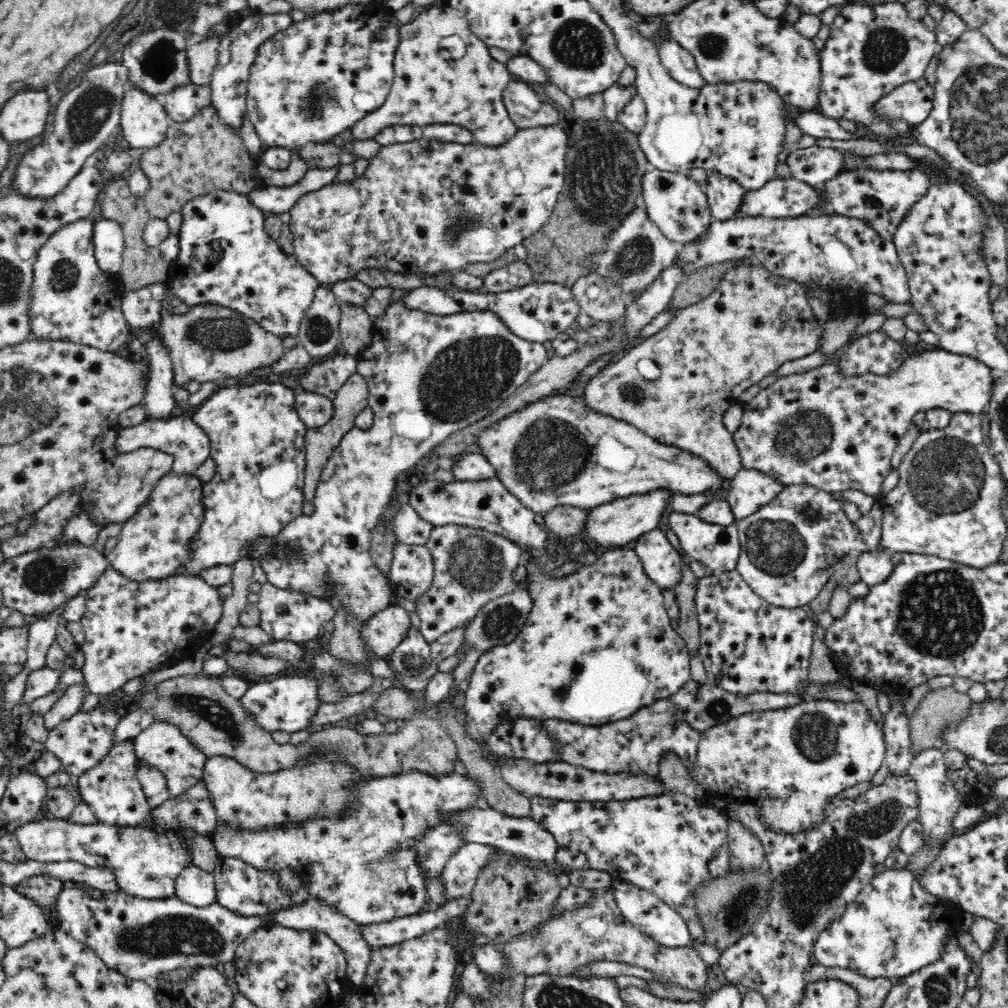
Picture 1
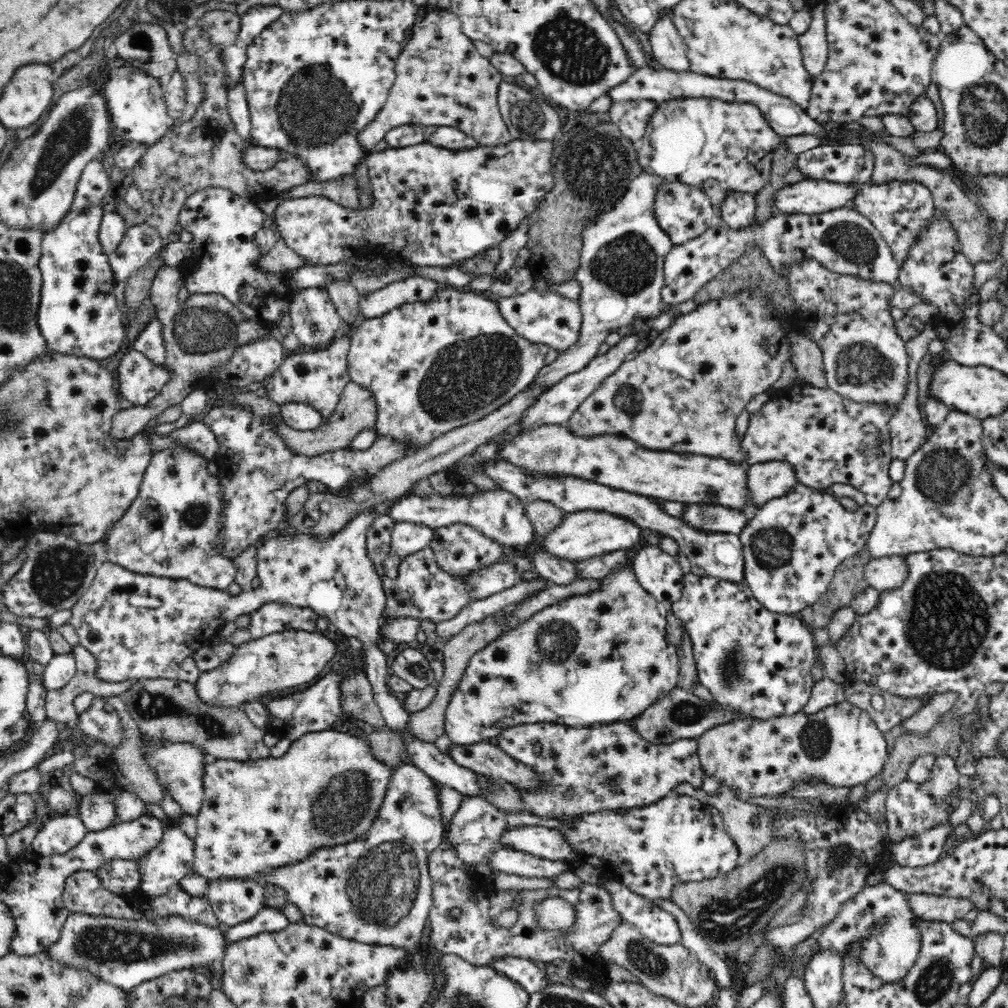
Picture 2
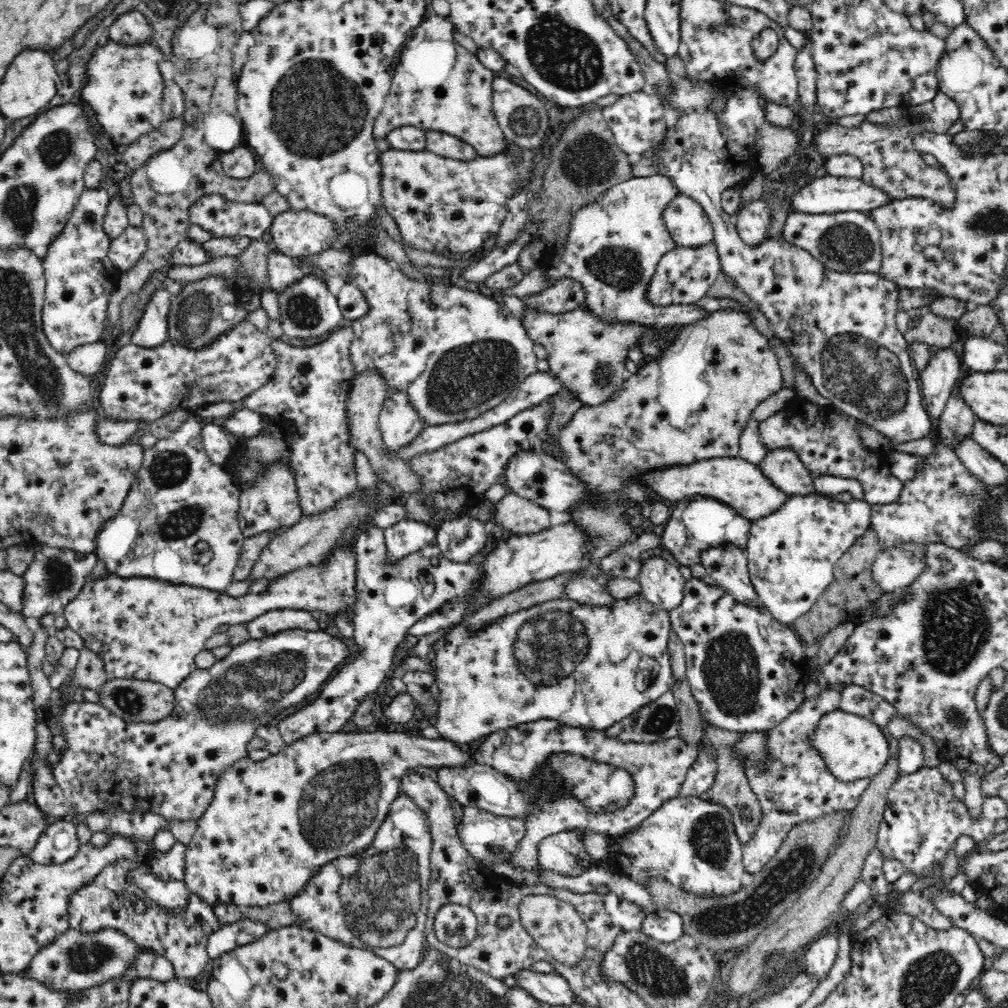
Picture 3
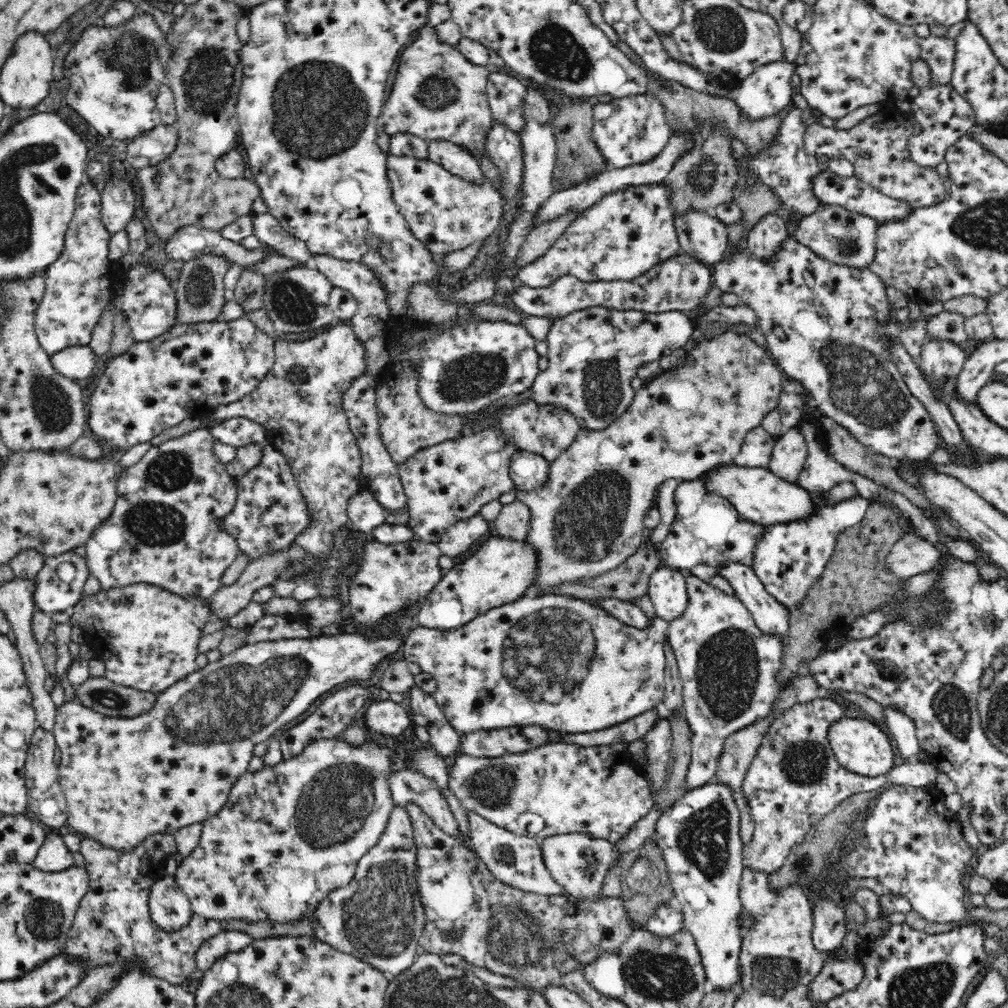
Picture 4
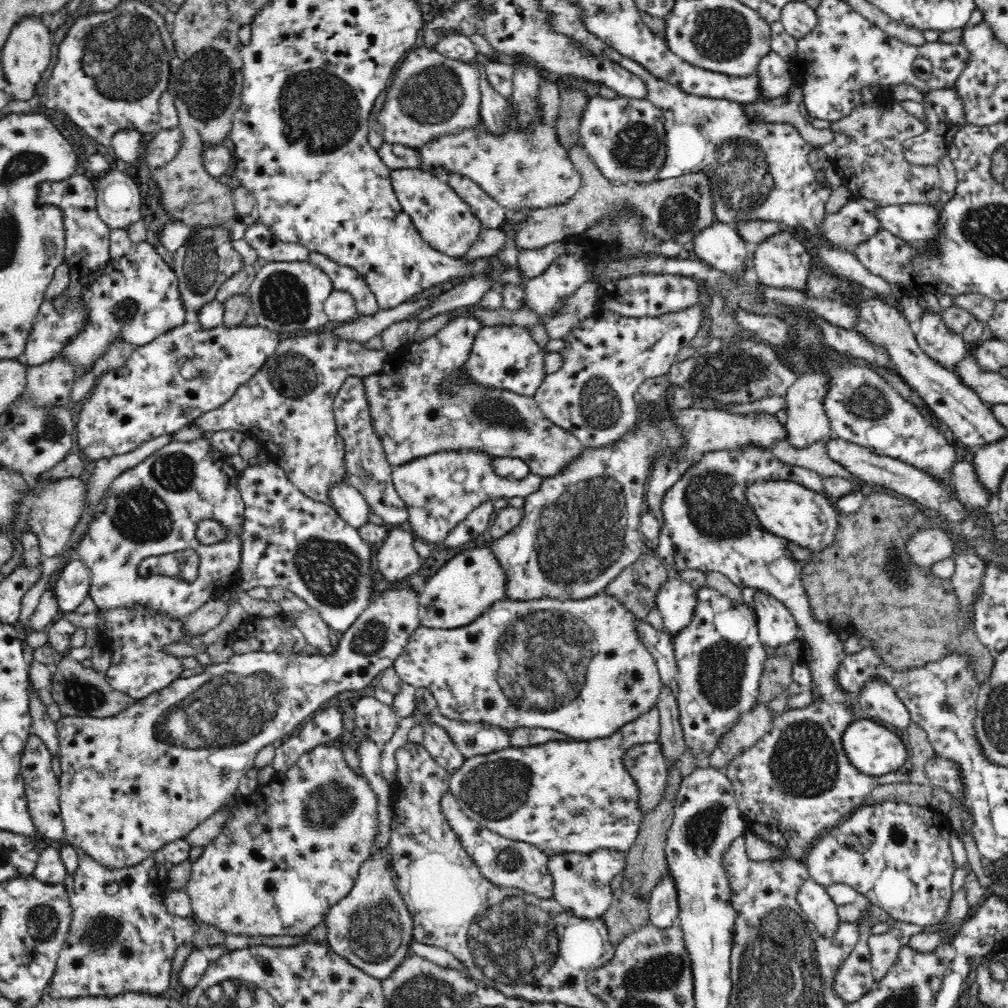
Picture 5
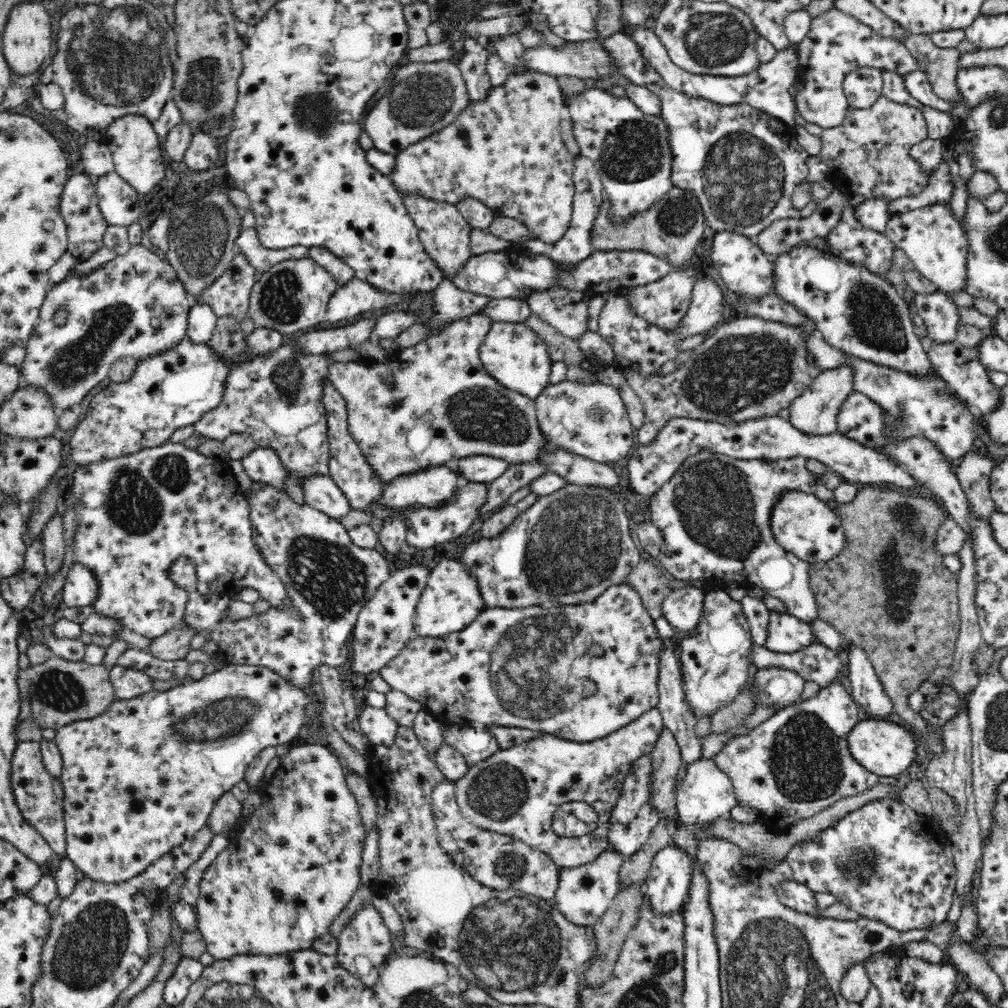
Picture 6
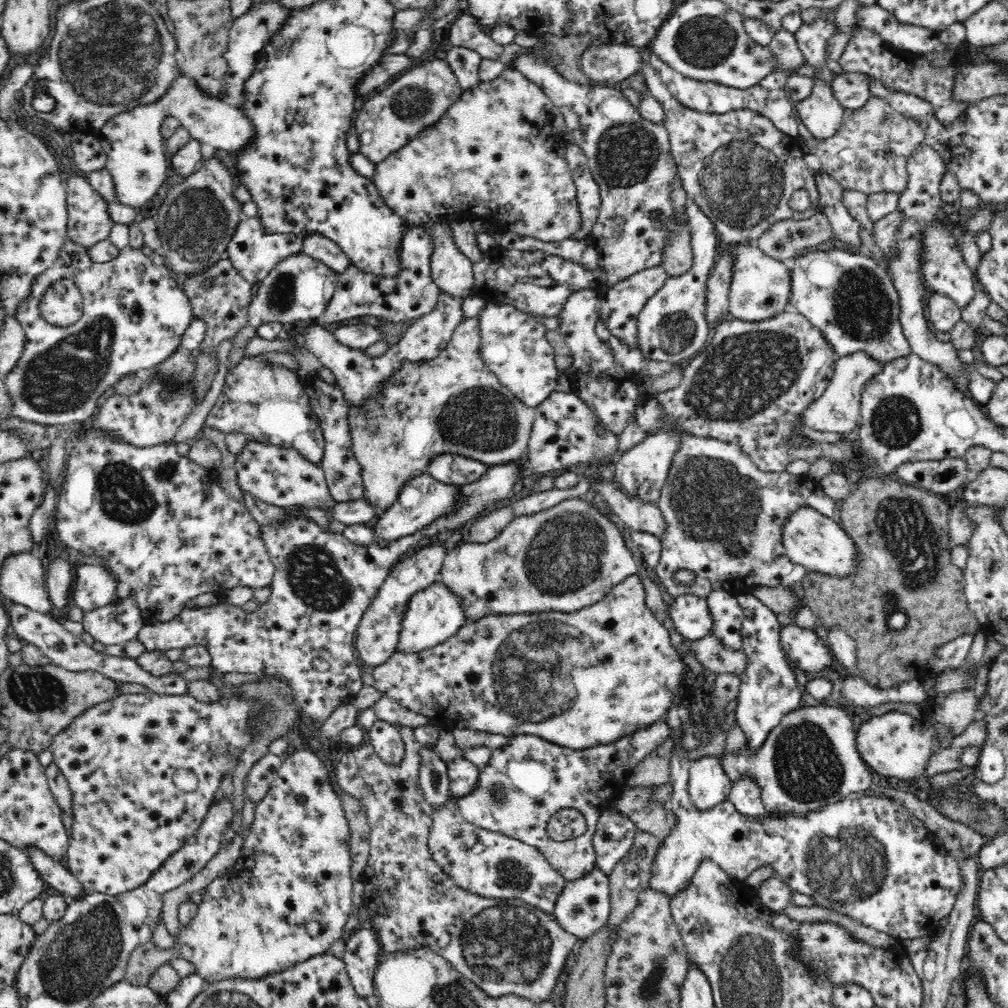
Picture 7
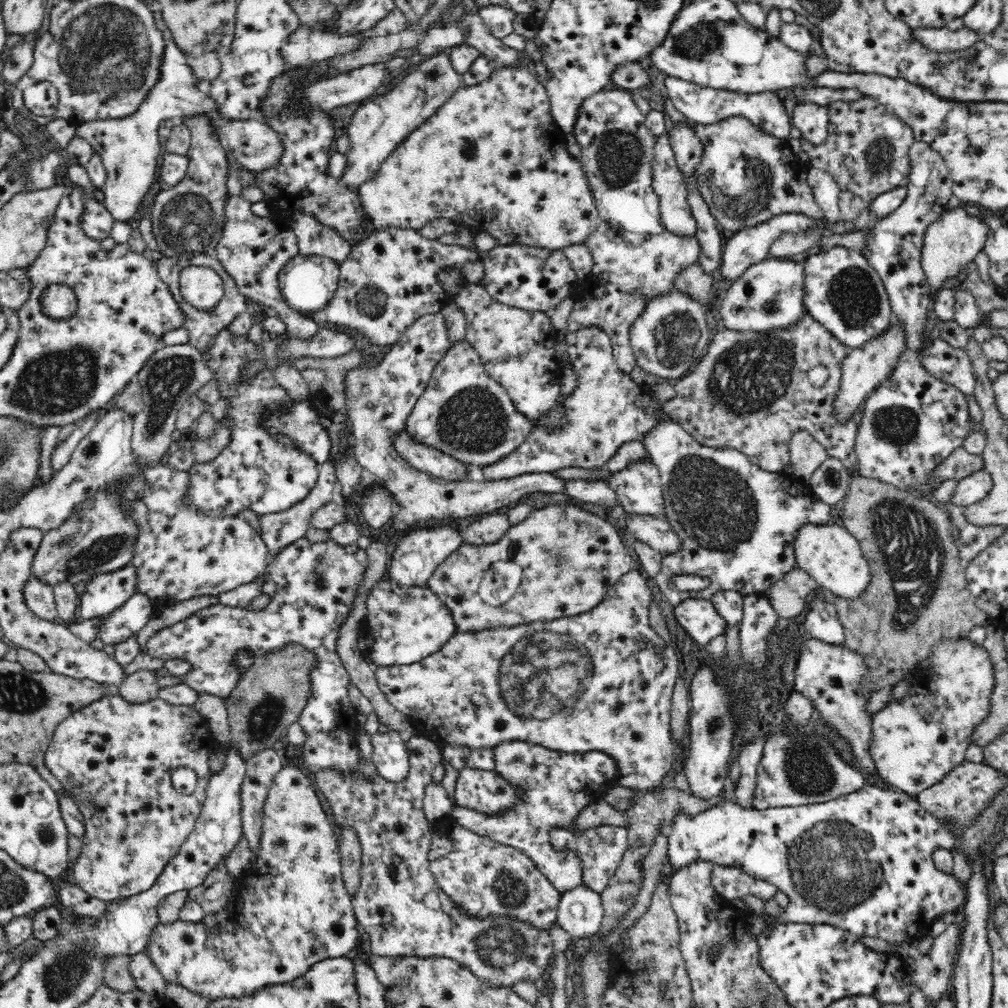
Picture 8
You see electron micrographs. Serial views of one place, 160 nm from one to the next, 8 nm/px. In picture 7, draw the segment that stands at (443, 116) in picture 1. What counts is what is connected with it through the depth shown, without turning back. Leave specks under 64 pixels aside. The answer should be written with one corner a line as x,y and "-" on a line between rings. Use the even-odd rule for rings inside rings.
434,59
406,70
386,90
368,99
358,112
354,120
354,132
360,141
359,153
374,165
380,164
427,127
436,125
463,92
445,59

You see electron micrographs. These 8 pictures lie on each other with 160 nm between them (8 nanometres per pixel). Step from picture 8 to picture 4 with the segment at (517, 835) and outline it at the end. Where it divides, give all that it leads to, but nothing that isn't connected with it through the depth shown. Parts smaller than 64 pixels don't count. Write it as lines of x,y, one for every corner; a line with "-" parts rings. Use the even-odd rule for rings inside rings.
548,743
526,752
478,758
461,755
449,771
449,789
462,806
518,836
542,841
551,836
584,833
594,839
618,844
653,808
651,784
626,757
626,744
579,747
576,744

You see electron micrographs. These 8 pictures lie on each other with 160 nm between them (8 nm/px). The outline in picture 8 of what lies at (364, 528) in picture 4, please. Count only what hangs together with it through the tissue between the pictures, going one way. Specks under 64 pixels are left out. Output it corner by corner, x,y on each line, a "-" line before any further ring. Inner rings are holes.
228,326
220,328
212,341
202,352
204,365
213,373
212,381
218,383
220,398
228,400
223,424
230,431
230,440
214,460
196,463
188,470
188,490
182,498
184,507
194,507
200,515
210,517
227,517
238,515
242,510
253,510
258,516
282,512
303,501
317,484
319,463
299,448
299,445
289,437
282,437
267,429
263,422
270,415
283,415
296,400
292,399
285,388
276,382
270,368
258,372
254,376
243,375
243,367
251,361
265,361
266,356
262,345
252,342
247,334
232,333

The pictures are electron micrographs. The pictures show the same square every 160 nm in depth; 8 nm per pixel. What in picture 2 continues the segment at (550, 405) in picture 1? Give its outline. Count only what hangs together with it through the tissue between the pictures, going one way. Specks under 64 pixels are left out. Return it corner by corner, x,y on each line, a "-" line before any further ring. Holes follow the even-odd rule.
544,425
533,428
533,431
516,435
510,442
505,442
499,452
500,460
521,466
528,474
552,474
558,476
577,476
632,494
654,497
663,501
678,501
684,504
704,503
722,505
726,508
738,509
746,514
752,514
756,506
751,506
748,492
748,465
745,462
704,456
676,454
672,452
649,451
624,435
602,435
597,437
578,437
572,434
565,425

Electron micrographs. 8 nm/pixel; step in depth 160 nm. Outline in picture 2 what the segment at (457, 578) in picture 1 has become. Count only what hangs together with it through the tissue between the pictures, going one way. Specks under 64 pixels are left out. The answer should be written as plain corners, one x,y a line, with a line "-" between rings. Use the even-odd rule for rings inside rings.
454,522
440,528
433,529
433,539
430,547
442,571
449,574
470,574
498,563
498,558
504,554
500,543
488,538
483,532
469,524

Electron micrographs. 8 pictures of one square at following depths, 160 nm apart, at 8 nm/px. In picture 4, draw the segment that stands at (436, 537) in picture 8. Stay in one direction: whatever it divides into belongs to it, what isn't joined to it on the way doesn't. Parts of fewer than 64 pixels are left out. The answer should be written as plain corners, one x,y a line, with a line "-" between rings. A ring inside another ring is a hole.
390,624
380,630
374,636
359,634
339,634
337,636
324,636
304,639
304,640
278,640
276,642
262,642
257,644
247,644
238,648
235,652
221,655
213,663
208,663
203,668
177,680
166,690
156,693
156,702
153,708
146,713
141,713
134,717
110,717
93,712
92,710
81,706
76,701
67,702
60,708
57,708
57,716
53,735
56,746
61,751
61,761
58,767
59,783
62,785
62,792
66,799
67,822
74,829
76,834
83,838
88,837
96,840
96,843
102,844
102,847
110,848
116,854
128,854
134,852
135,848
142,844
147,836
158,833
168,833
173,835
181,828
194,823
204,822
212,815
215,815
230,798
230,791
234,783
248,771
248,764
254,756
253,748
256,744
269,741
272,737
278,737
278,730
290,724
296,716
304,714
308,706
312,706
322,694
334,690
336,686
344,682
362,682
369,680
376,669
376,666
390,655
398,656
403,648
404,641
398,630
392,630
394,625

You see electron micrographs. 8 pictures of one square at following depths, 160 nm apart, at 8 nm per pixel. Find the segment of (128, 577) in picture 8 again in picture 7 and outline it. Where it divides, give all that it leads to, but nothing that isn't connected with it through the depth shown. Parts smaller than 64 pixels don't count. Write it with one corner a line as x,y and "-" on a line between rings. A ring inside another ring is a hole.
103,563
83,564
74,570
74,604
84,614
106,605
116,603
118,598
118,577

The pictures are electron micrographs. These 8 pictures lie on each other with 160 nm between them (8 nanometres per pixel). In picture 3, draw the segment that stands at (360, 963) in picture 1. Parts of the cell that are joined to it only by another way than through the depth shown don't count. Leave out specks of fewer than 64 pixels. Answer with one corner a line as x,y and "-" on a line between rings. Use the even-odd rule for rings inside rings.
250,919
225,924
208,937
208,958
216,960
236,947
241,947
264,936
268,929
264,924

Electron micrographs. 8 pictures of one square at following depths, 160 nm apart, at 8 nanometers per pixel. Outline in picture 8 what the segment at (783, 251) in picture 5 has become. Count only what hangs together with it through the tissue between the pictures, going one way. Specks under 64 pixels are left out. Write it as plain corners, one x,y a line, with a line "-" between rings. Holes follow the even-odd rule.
835,246
824,250
812,251
802,257
805,263
805,307
809,315
824,325
845,347
858,348
872,336
878,336
888,328
894,314
884,289
880,275
870,267
862,252

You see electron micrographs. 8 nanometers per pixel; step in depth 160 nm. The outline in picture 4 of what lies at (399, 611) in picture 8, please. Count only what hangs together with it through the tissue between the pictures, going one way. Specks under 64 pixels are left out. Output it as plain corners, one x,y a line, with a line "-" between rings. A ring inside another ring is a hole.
488,535
476,552
466,560
454,564
424,598
418,612
418,624
448,631
464,626
492,608
519,600
528,593
528,588
535,580
536,564
536,551
526,541

